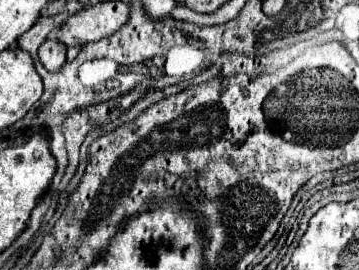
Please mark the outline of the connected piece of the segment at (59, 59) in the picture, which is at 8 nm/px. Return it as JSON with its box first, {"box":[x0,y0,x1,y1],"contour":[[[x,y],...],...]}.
{"box":[39,38,65,72],"contour":[[[49,38],[39,46],[39,60],[49,72],[55,72],[65,64],[65,50],[63,42]]]}

